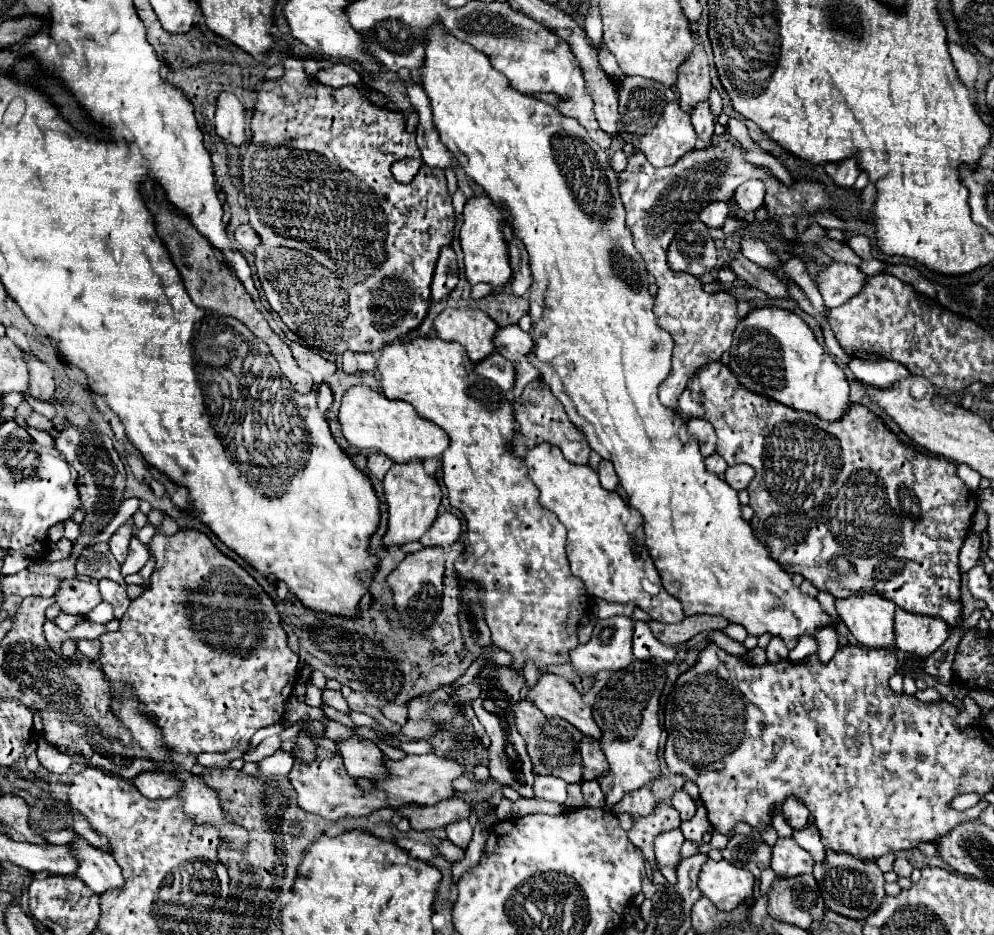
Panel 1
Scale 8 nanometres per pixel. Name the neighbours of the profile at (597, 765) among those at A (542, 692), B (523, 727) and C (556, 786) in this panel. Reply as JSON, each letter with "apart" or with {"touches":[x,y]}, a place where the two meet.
{"A":{"touches":[591,737]},"B":{"touches":[581,756]},"C":"apart"}

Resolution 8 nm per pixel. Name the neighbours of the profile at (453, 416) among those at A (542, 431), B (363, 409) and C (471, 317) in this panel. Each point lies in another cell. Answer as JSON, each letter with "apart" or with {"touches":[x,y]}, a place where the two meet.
{"A":{"touches":[514,414]},"B":{"touches":[420,417]},"C":{"touches":[459,343]}}

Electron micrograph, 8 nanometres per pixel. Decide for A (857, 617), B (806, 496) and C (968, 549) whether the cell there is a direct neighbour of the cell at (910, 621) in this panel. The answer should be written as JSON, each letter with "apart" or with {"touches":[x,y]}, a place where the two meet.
{"A":{"touches":[893,625]},"B":{"touches":[925,615]},"C":"apart"}

